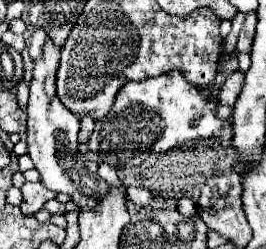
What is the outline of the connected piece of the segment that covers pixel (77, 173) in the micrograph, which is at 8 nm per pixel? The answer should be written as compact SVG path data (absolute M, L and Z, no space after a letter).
M47 38L43 44L43 56L35 60L33 66L33 78L29 82L31 94L27 102L27 150L37 172L41 174L41 182L47 188L69 194L79 208L97 206L97 202L101 200L99 194L107 194L109 184L97 174L97 164L87 160L79 152L77 148L79 118L73 116L57 98L55 74L59 68L59 52L61 46L57 46L51 38Z

